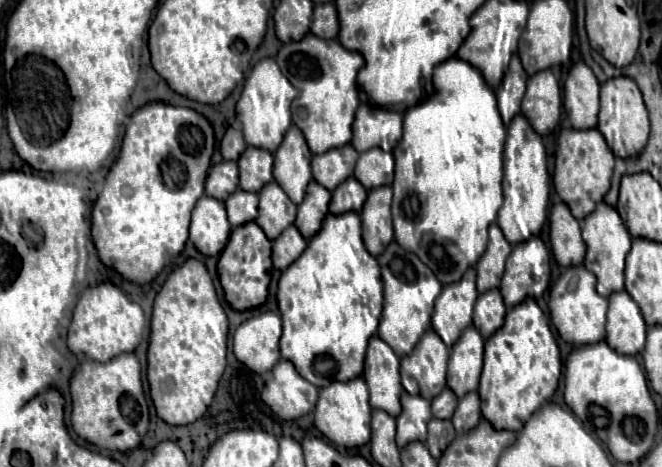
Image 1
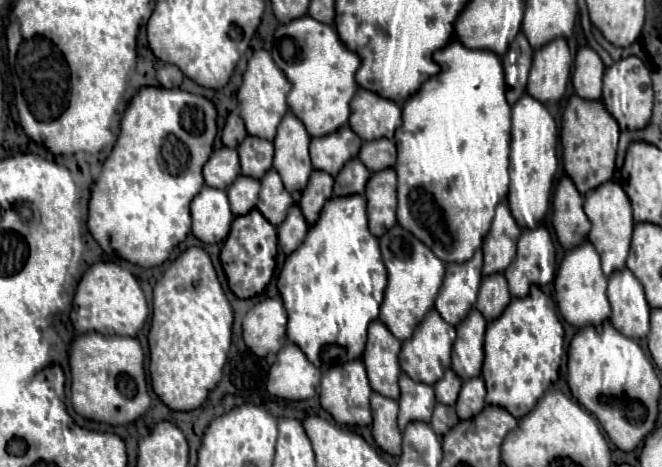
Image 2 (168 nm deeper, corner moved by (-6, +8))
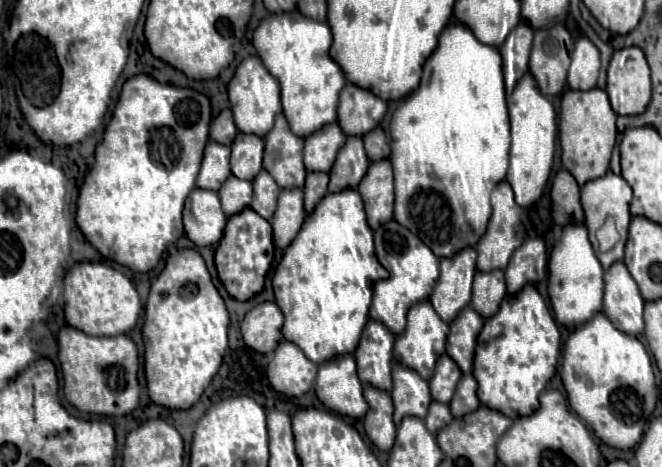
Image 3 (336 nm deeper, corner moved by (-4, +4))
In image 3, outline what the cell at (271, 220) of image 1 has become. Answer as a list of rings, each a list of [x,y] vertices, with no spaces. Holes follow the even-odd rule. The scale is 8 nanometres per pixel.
[[[261,171],[255,179],[253,179],[253,201],[251,201],[251,209],[255,209],[263,219],[271,219],[271,215],[277,209],[277,199],[279,199],[279,185],[275,183],[275,179],[267,173]]]

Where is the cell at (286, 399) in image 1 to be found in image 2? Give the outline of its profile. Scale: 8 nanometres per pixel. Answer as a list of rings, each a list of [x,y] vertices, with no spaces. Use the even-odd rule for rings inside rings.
[[[287,343],[269,369],[267,391],[271,395],[303,401],[315,395],[321,381],[321,371],[309,363],[305,353],[295,345]]]

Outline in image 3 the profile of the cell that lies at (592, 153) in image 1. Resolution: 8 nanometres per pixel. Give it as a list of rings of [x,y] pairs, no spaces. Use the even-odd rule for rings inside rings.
[[[603,89],[591,91],[567,91],[559,107],[559,141],[563,167],[575,177],[579,187],[587,181],[603,177],[609,171],[611,151],[615,147],[615,119],[607,93]]]

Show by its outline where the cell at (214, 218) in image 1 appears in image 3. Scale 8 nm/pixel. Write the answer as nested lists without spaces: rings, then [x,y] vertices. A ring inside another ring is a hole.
[[[195,187],[191,199],[187,199],[187,207],[183,209],[183,223],[187,237],[197,247],[217,245],[227,225],[227,215],[221,209],[217,193]]]

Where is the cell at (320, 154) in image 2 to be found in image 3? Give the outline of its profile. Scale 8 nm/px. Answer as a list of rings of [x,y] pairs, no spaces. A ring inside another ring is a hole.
[[[331,123],[317,131],[315,135],[305,137],[305,167],[307,171],[331,171],[337,153],[345,145],[347,135],[337,123]]]

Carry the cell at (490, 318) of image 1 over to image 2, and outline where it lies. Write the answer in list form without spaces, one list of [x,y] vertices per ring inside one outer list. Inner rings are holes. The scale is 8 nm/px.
[[[503,273],[483,277],[475,307],[481,311],[481,315],[485,315],[487,321],[497,319],[509,301],[511,301],[511,295],[509,295]]]

